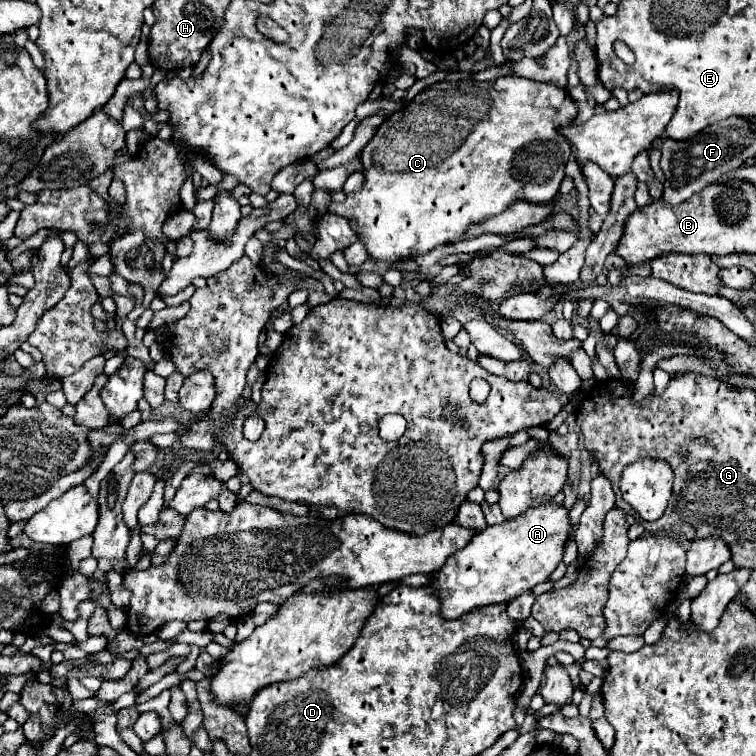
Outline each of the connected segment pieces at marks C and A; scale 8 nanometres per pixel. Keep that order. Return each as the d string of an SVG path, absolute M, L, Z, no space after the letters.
M514 75L484 83L470 79L434 83L376 129L374 137L362 149L362 165L366 171L362 191L348 195L344 203L332 203L328 211L346 219L358 219L360 241L374 259L394 263L414 253L428 253L448 243L448 239L456 239L468 223L480 223L484 217L498 215L518 199L550 203L560 189L564 163L570 157L570 145L560 135L560 127L570 125L576 113L578 107L570 93L552 83Z
M548 501L524 511L516 519L490 525L476 533L464 549L454 553L446 565L436 571L436 579L430 581L440 595L442 615L446 619L458 619L474 607L508 603L516 595L530 591L534 585L548 581L564 557L570 527L572 523L568 509Z

